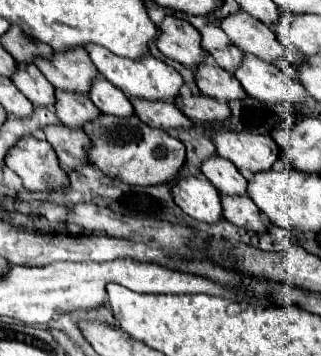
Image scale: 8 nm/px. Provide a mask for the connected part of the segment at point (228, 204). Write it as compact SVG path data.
M220 194L222 216L230 220L234 226L246 228L250 232L264 232L266 226L260 220L258 206L248 196L228 196Z

